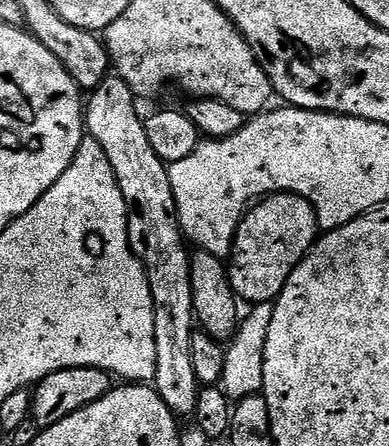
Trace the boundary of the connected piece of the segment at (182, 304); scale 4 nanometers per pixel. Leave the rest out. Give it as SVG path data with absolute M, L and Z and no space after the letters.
M115 75L104 77L102 83L98 83L98 87L91 90L89 97L92 98L87 98L86 101L87 136L94 138L98 147L106 151L106 159L110 159L110 167L114 167L114 175L118 179L122 199L126 199L128 208L128 245L148 273L154 302L154 347L158 355L154 388L166 403L166 407L170 407L170 411L176 414L177 418L191 418L195 414L198 395L202 388L194 375L194 362L190 360L190 339L197 324L194 295L190 287L192 258L184 232L180 230L180 221L176 218L176 200L174 191L170 187L168 165L155 154L155 149L151 147L149 138L146 136L145 118L136 110L138 98L121 77Z

